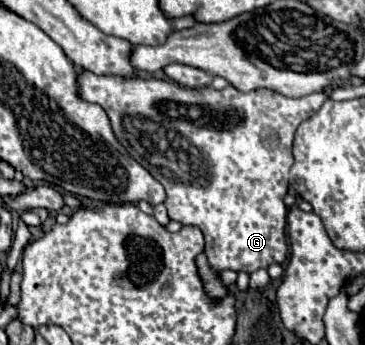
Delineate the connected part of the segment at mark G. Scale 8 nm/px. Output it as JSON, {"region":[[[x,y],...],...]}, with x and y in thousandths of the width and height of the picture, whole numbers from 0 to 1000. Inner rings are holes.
{"region":[[[222,206],[211,217],[211,246],[227,293],[255,293],[282,310],[321,409],[348,443],[452,542],[463,629],[501,652],[540,652],[556,670],[562,739],[595,791],[616,780],[693,791],[781,757],[786,600],[775,571],[792,542],[792,490],[803,478],[803,386],[825,351],[868,328],[896,287],[885,264],[803,287],[742,258],[704,258],[688,270],[660,270],[633,246],[611,264],[578,252],[512,258],[490,241],[425,223],[342,229],[321,217],[260,217],[249,206]]]}

